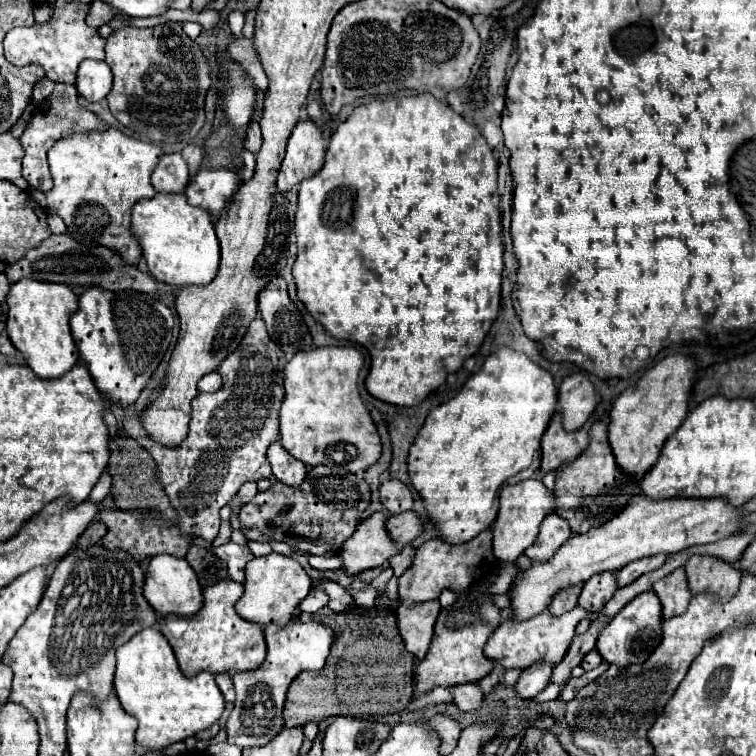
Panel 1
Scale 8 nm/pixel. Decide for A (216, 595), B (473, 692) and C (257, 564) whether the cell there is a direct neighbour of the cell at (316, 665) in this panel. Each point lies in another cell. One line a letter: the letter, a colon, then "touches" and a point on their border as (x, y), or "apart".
A: touches (264, 657)
B: apart
C: touches (278, 623)

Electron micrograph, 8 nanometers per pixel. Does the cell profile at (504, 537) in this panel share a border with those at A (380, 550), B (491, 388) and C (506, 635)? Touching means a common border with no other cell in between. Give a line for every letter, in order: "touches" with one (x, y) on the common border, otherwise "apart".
A: apart
B: touches (498, 505)
C: apart

